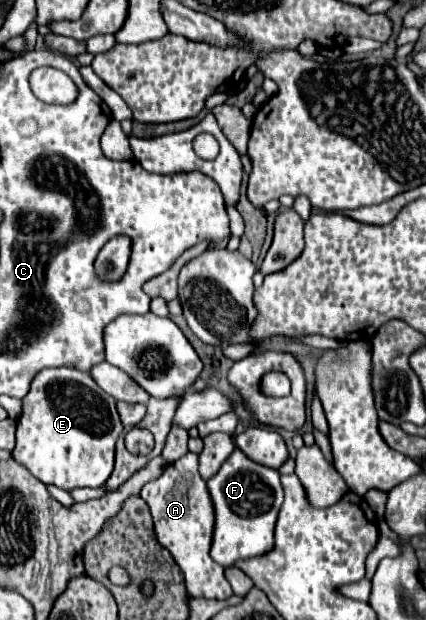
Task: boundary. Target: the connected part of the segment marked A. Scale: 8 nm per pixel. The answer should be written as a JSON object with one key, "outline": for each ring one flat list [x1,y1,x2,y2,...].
{"outline":[[188,452,180,460,168,464,162,476,150,480,140,496,148,504,154,518,154,532,158,544,166,548,174,562,180,566,186,582,186,590,192,598,226,600,232,596,232,588,224,576,224,568,210,558,212,530,214,530,214,508,206,482,198,474,198,454]]}

